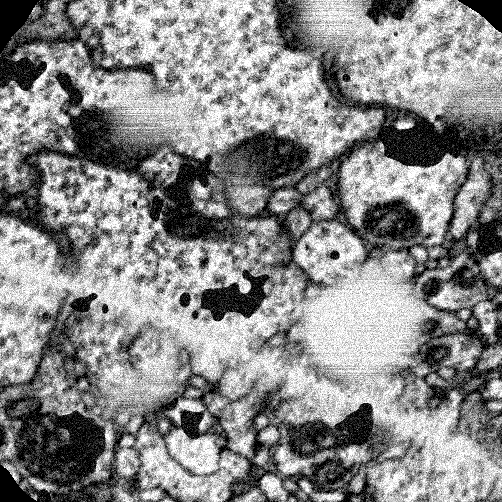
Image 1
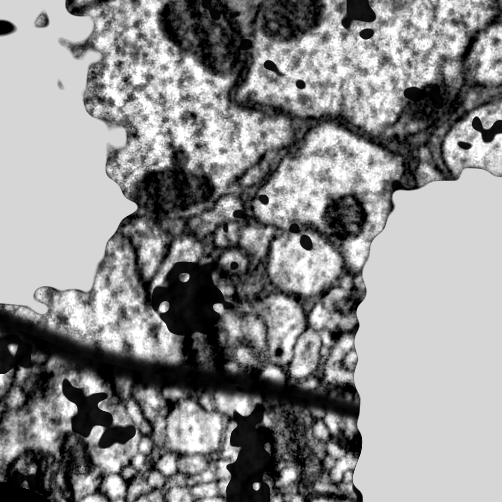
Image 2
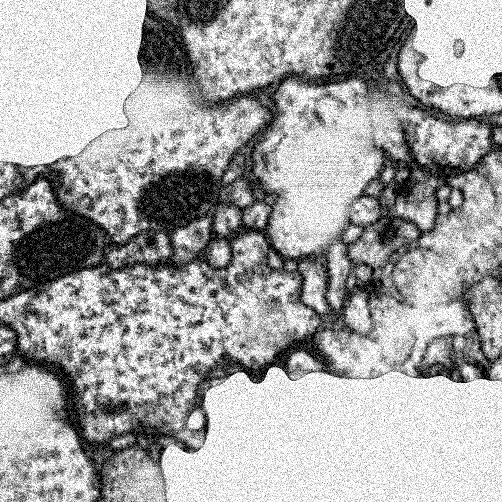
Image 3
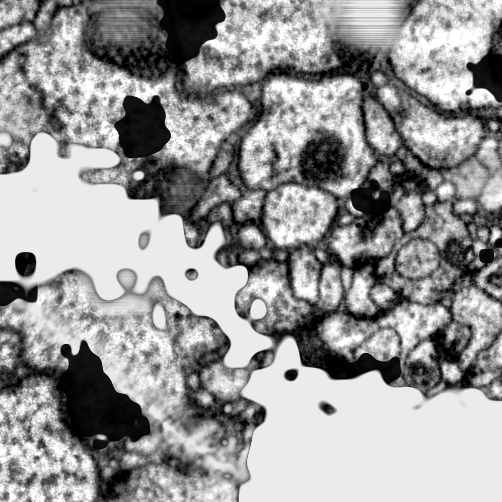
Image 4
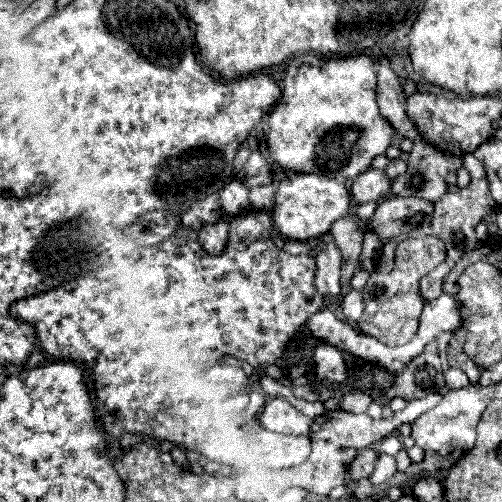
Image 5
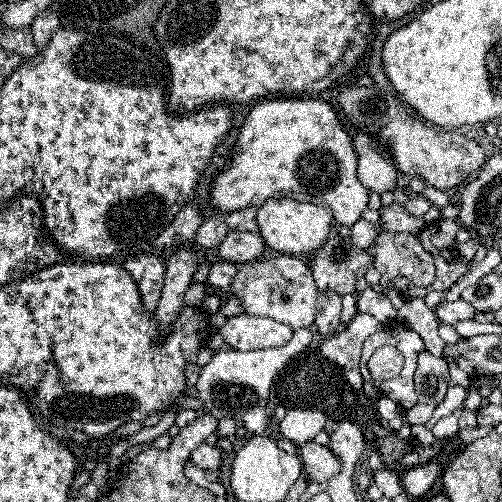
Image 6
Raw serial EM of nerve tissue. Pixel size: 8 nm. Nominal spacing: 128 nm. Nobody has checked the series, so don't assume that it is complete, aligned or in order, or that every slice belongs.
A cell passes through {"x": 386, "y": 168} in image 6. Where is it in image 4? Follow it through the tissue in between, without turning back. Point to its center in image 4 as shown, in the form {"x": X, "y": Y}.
{"x": 379, "y": 128}

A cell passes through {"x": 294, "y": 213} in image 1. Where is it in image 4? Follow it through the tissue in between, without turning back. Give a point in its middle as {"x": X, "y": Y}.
{"x": 248, "y": 210}

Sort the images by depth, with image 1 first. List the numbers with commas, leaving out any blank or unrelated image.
1, 5, 3, 4, 2, 6

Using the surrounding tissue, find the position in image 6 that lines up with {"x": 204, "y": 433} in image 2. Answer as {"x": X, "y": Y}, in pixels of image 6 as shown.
{"x": 279, "y": 465}

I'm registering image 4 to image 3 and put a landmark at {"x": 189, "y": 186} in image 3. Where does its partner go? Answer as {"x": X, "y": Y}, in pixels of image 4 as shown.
{"x": 189, "y": 173}

